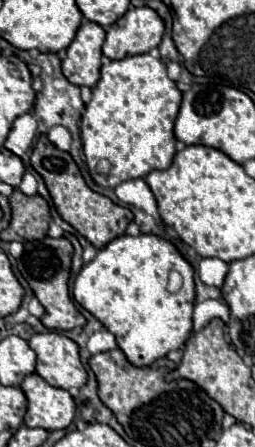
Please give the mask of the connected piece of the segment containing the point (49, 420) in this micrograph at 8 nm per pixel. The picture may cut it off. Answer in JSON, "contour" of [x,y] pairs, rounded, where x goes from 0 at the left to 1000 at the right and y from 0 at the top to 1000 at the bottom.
{"contour":[[[153,837],[98,841],[82,872],[106,886],[98,953],[247,962],[286,944],[294,899],[263,872],[192,864]]]}

